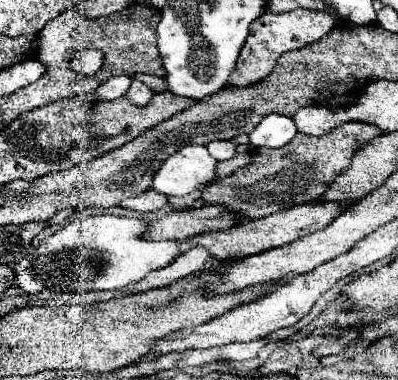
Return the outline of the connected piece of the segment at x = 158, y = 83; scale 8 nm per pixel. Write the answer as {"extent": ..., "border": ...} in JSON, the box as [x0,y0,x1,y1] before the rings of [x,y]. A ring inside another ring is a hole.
{"extent":[133,75,167,93],"border":[[[133,75],[133,79],[145,83],[153,93],[163,93],[163,91],[167,91],[165,79],[163,79],[163,77],[153,77],[153,75]]]}

